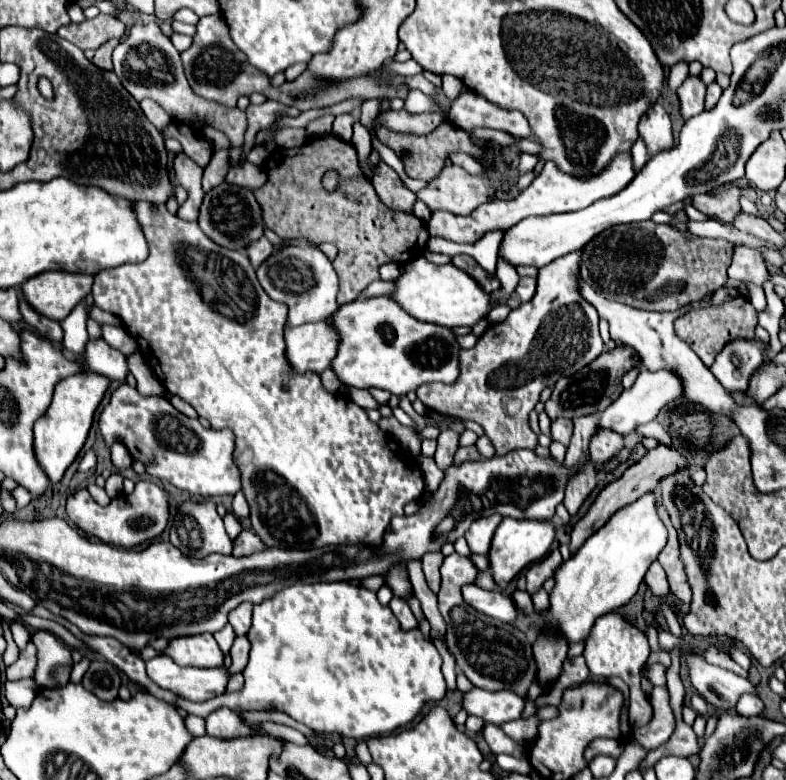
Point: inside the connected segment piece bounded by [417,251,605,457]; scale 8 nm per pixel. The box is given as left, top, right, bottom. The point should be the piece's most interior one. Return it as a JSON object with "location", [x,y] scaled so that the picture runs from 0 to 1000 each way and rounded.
{"location":[705,429]}

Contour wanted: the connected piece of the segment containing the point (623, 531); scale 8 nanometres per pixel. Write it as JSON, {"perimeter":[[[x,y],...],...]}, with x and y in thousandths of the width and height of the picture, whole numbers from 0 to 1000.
{"perimeter":[[[821,632],[808,645],[788,653],[726,717],[706,729],[706,753],[698,760],[698,778],[683,786],[686,796],[681,799],[681,809],[721,819],[724,827],[744,822],[762,788],[785,783],[810,760],[821,732],[846,701],[846,694],[849,678],[836,663],[831,632]]]}

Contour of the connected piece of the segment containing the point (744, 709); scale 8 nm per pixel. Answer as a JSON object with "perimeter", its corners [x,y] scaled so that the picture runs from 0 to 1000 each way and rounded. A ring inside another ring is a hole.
{"perimeter":[[[943,891],[935,912],[945,919],[966,919],[973,914],[973,906],[971,906],[971,899],[963,896],[961,891]]]}

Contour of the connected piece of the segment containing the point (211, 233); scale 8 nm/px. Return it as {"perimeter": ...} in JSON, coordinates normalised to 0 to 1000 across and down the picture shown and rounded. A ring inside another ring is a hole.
{"perimeter":[[[281,235],[261,247],[251,286],[268,309],[274,309],[276,314],[286,319],[302,319],[302,322],[309,322],[322,309],[330,309],[337,296],[337,283],[332,278],[332,263],[327,263],[322,245],[296,237],[296,235]]]}

